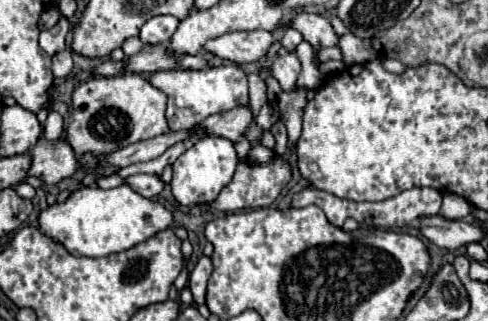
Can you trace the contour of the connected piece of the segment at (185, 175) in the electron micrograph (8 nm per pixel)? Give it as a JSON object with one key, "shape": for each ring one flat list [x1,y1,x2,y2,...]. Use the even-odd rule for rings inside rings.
{"shape":[[205,136,195,146,191,146,185,154,181,154,173,162,173,180,171,190,179,204,193,206,193,204,205,204,217,198,217,194,223,190,225,184,233,178,235,166,237,166,237,152,233,148,231,140,225,140,221,136]]}

